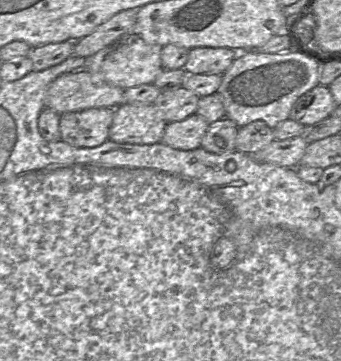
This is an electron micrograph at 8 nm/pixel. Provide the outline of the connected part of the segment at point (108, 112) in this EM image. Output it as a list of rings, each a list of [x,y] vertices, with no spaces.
[[[91,108],[60,115],[60,137],[75,147],[96,147],[109,138],[115,108]]]

